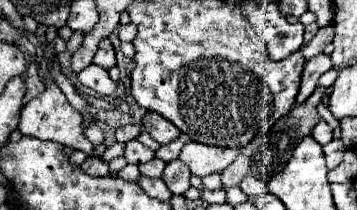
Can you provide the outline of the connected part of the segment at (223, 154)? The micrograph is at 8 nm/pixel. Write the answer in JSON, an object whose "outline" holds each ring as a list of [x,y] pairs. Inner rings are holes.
{"outline":[[[189,141],[179,159],[191,169],[193,175],[205,177],[211,173],[221,173],[225,167],[229,167],[239,149],[223,149],[223,147],[211,147],[211,145],[201,145],[195,141]]]}

